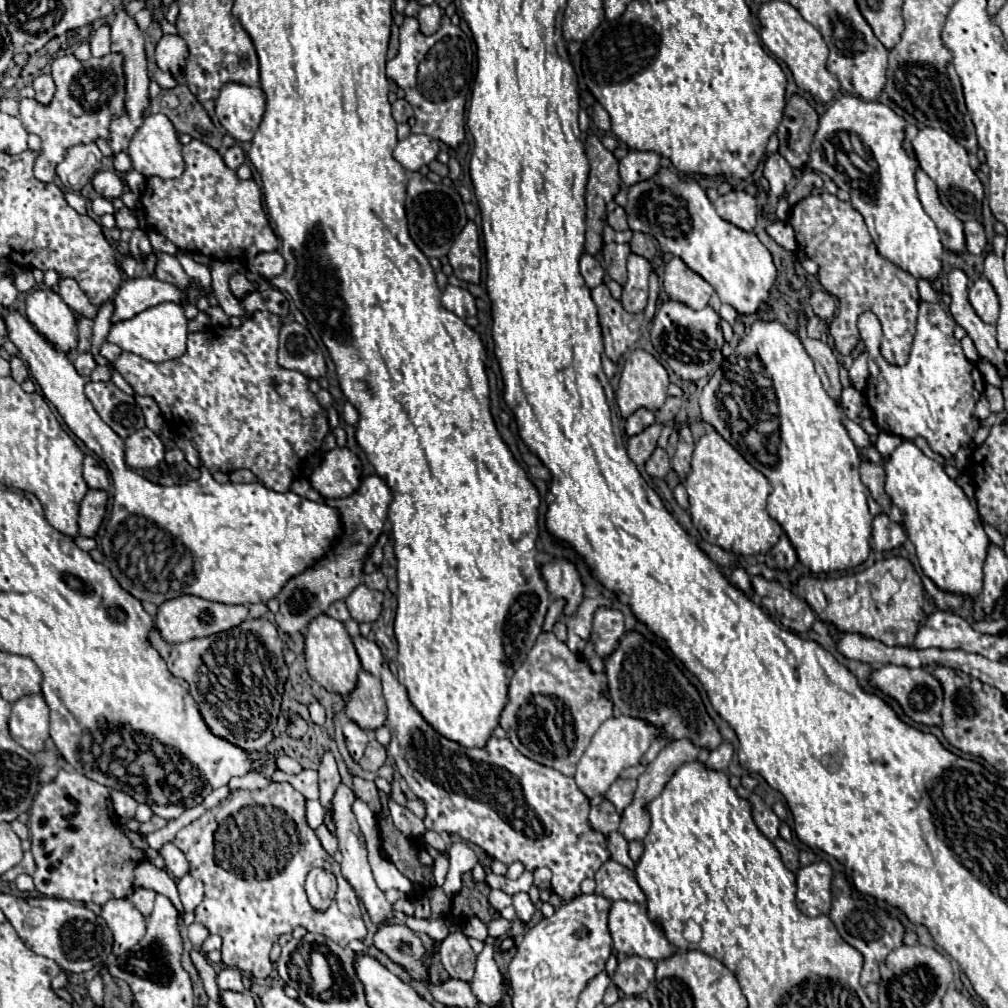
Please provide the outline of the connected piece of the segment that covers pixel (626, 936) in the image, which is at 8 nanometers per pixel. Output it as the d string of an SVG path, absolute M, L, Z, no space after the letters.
M612 901L608 911L608 927L618 953L636 953L652 961L660 961L672 953L672 947L660 927L648 919L646 911L638 903Z

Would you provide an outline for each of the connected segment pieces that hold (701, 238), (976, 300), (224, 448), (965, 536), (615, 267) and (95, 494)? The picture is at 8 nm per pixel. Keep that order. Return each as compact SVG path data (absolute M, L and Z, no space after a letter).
M660 169L652 179L640 181L628 189L628 205L624 207L628 215L628 225L632 231L652 233L660 247L676 257L680 257L692 271L702 275L718 293L722 303L732 305L740 315L754 315L758 311L770 311L768 297L776 283L776 267L772 263L770 251L758 241L754 233L746 233L728 221L724 221L714 205L708 201L706 191L696 181L680 181L668 169Z
M984 277L976 279L974 285L968 291L968 299L970 299L970 305L974 307L976 315L984 323L996 325L996 319L998 319L998 295L994 293L994 287L990 285L988 279L984 279Z
M256 311L252 315L246 315L242 317L242 325L240 327L208 327L206 331L200 331L200 333L190 333L188 335L188 349L182 357L178 359L170 359L170 361L164 361L164 363L152 363L148 359L142 359L134 353L122 353L116 361L114 361L114 369L126 379L126 383L132 385L132 389L138 393L138 395L148 395L152 397L160 411L162 411L162 417L164 417L164 423L166 427L174 433L174 435L182 435L186 437L194 449L198 451L200 455L200 461L202 465L214 475L215 472L232 473L236 469L250 469L268 489L274 489L274 491L288 491L290 483L296 479L298 475L298 469L300 469L300 463L310 457L314 451L320 449L322 445L322 439L330 433L330 425L328 425L328 413L326 409L322 409L322 405L316 401L316 395L308 389L308 383L310 379L306 375L302 375L300 371L288 371L288 369L282 369L276 361L278 357L278 329L280 329L280 319L278 315L270 313L270 311Z
M902 441L886 469L886 493L902 511L904 527L916 545L918 563L942 591L978 597L982 591L982 565L990 547L990 539L982 527L978 511L966 493L944 473L944 467L926 457L914 443Z
M608 243L604 245L602 249L602 255L604 255L604 263L606 263L606 269L608 269L608 275L624 285L626 283L626 259L630 255L630 245L628 243Z
M90 489L82 503L80 503L80 511L78 511L78 535L82 537L94 537L98 527L102 525L102 519L106 515L106 501L108 495L106 491L96 491Z

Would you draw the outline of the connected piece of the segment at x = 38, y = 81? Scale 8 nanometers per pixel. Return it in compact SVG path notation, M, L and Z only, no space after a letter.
M38 75L32 83L34 91L36 91L36 99L46 103L50 101L50 97L54 97L54 81L50 75Z

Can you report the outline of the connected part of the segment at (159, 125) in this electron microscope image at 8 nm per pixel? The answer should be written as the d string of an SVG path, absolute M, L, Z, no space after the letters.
M158 113L158 115L146 115L144 123L140 125L140 129L134 133L130 147L128 147L128 155L132 159L132 167L142 173L144 177L160 177L160 179L172 179L172 177L180 177L184 173L184 161L182 161L182 143L178 141L178 133L172 125L172 121Z

